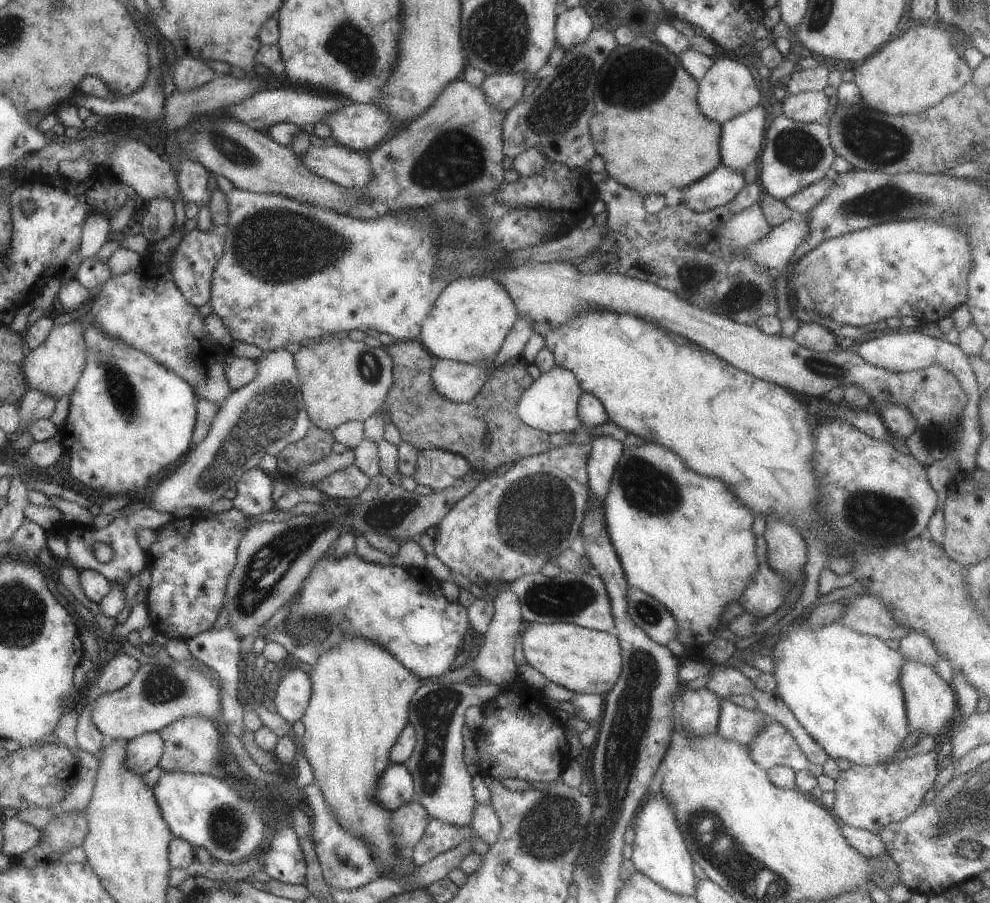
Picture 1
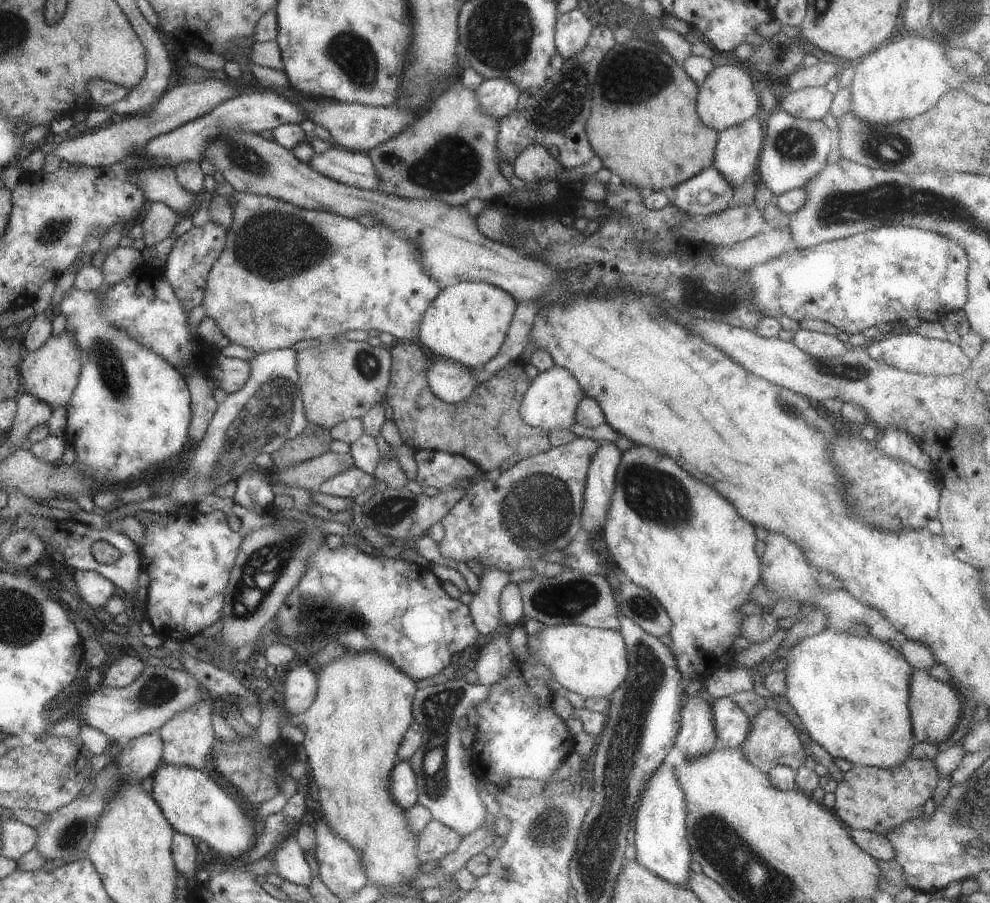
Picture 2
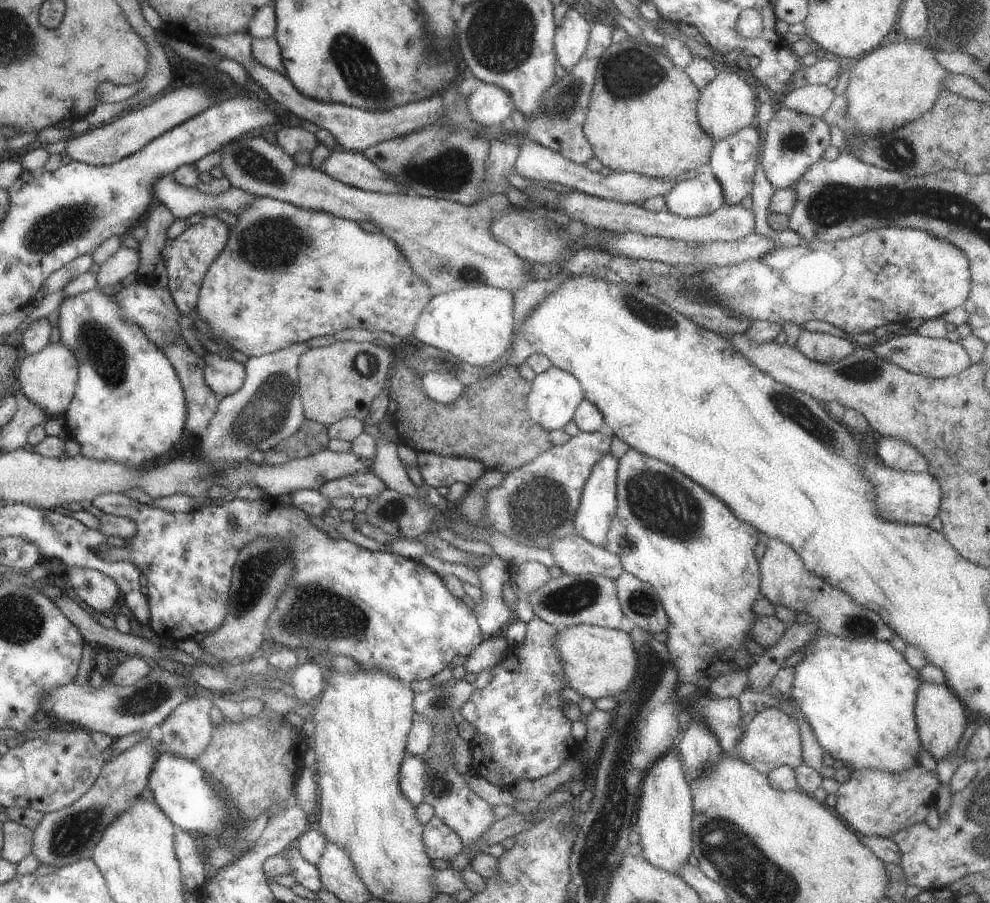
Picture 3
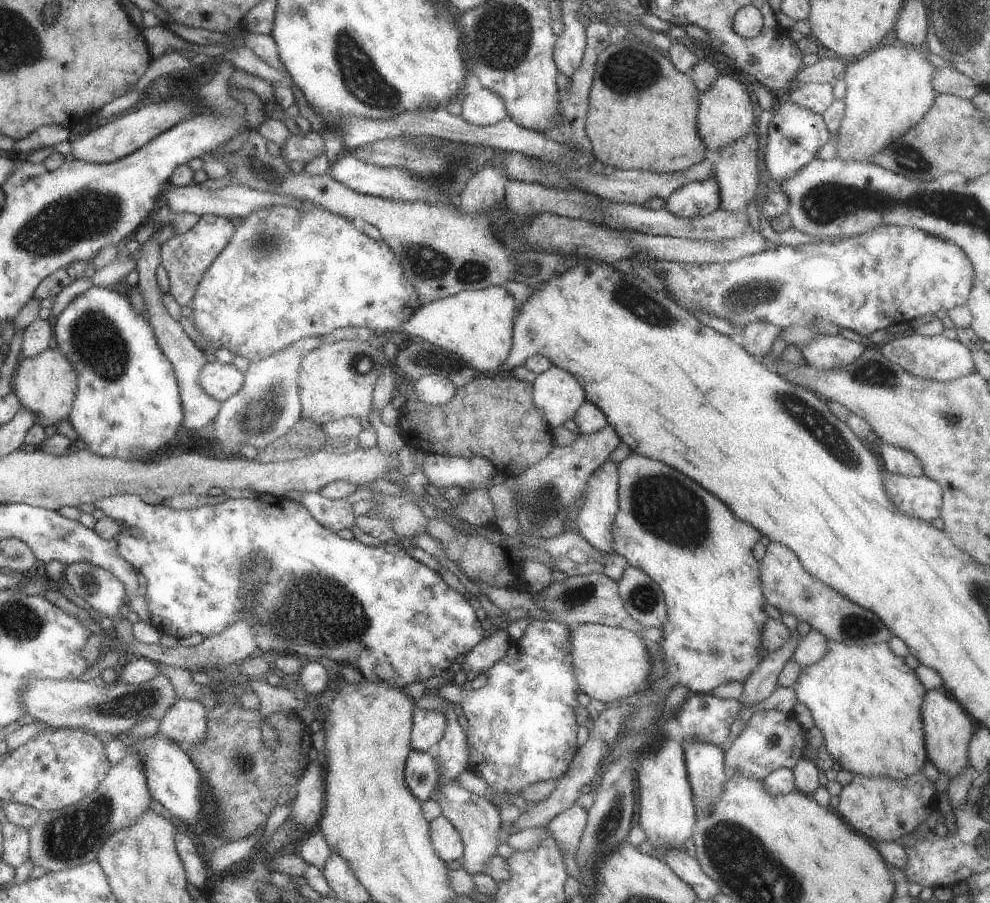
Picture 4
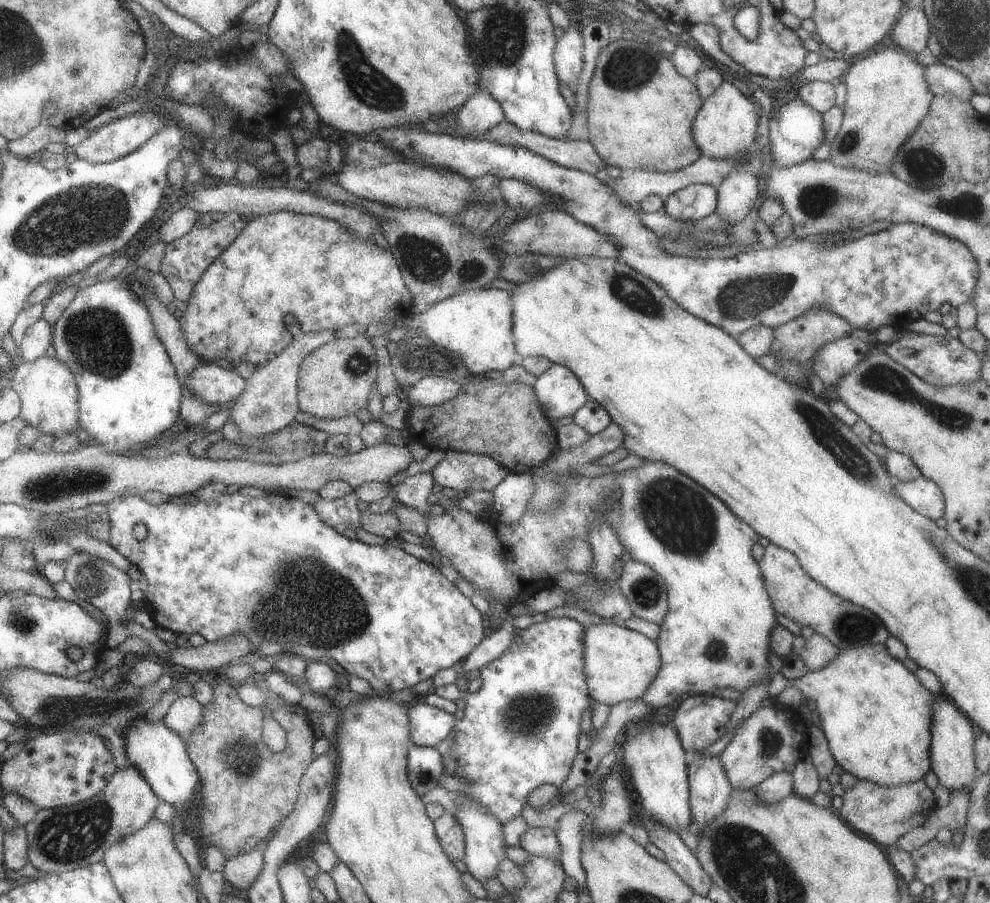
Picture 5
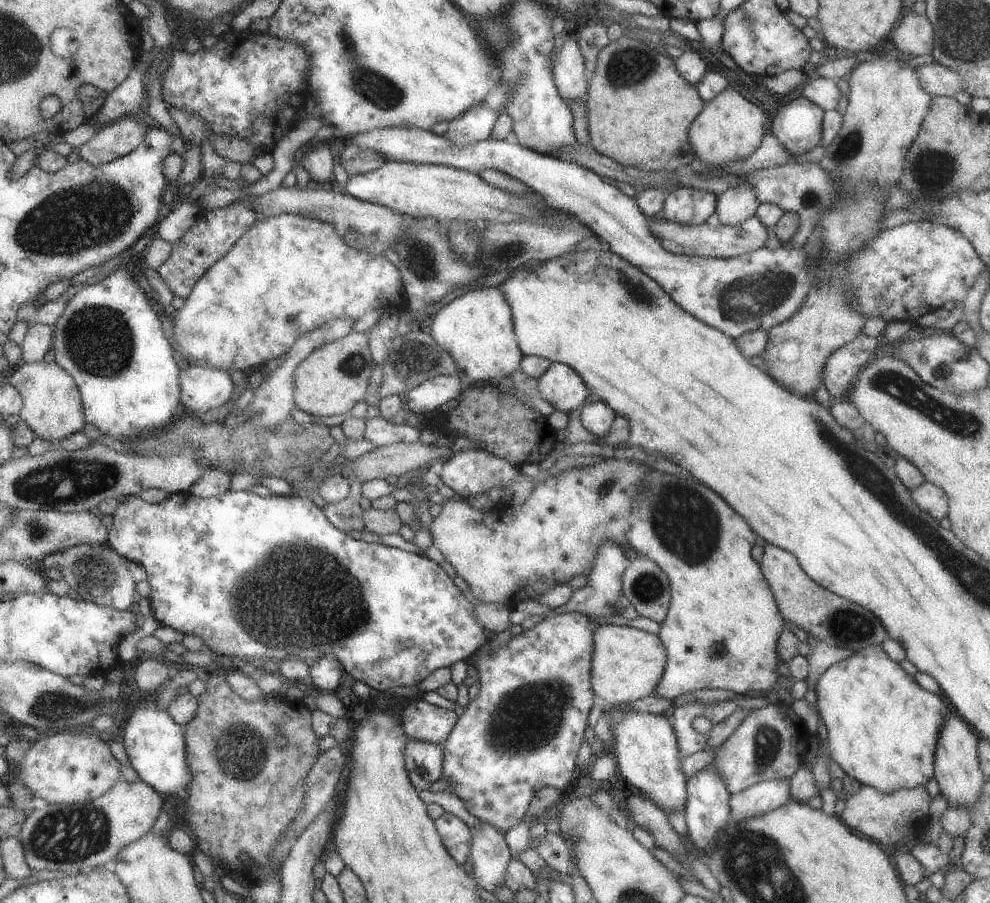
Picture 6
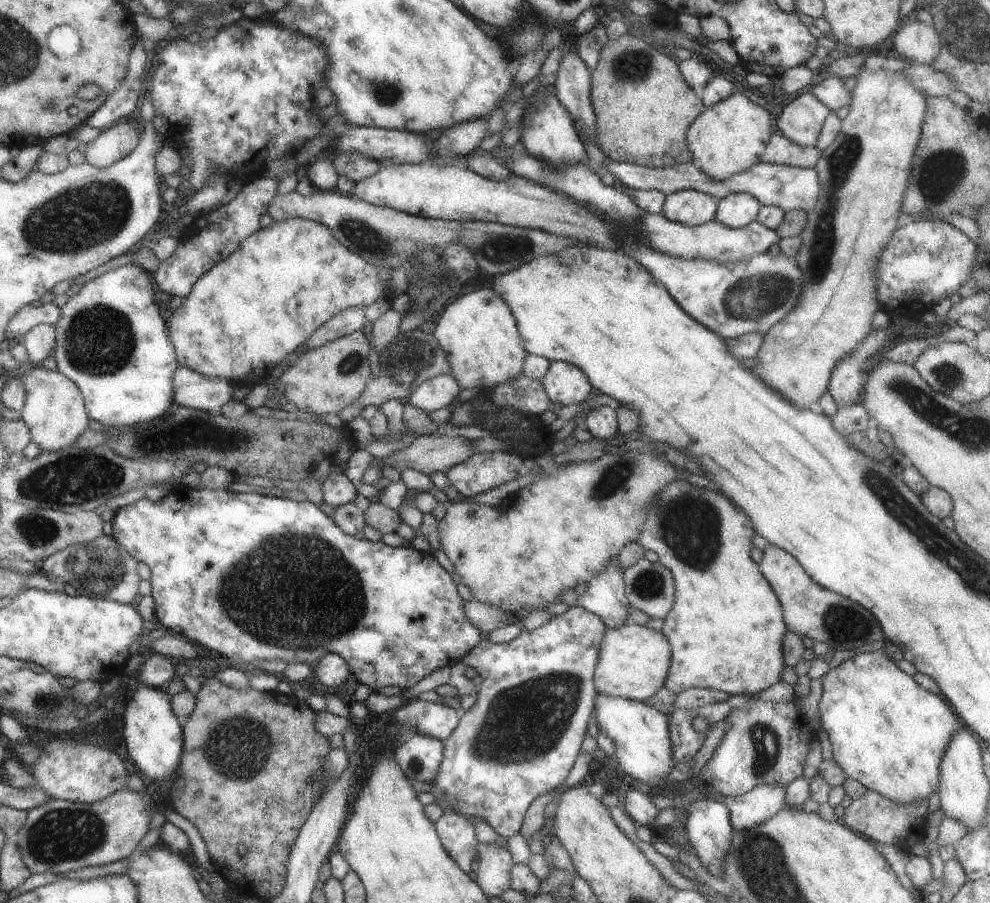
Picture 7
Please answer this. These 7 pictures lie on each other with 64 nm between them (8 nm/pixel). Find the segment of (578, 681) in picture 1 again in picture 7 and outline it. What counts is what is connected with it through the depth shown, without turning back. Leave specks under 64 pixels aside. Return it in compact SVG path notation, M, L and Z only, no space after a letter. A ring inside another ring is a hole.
M629 623L614 629L606 628L594 668L593 686L599 695L647 700L663 687L669 667L670 644L661 632Z

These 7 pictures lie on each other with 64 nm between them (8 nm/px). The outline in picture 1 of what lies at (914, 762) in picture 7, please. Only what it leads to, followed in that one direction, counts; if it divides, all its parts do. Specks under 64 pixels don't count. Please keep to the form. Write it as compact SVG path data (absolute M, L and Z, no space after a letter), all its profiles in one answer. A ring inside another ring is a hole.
M799 609L796 614L792 617L787 618L788 625L791 626L790 630L787 630L783 634L778 636L777 641L772 646L770 654L768 655L773 662L775 662L775 668L771 670L771 676L775 678L775 692L773 696L777 696L785 708L791 712L791 716L797 720L797 723L807 735L816 742L817 745L823 749L826 756L830 758L843 758L849 763L859 764L859 765L871 765L871 764L882 764L886 763L887 760L891 760L893 756L899 749L899 742L907 736L907 718L905 714L905 704L903 704L903 694L901 694L901 688L899 688L899 670L901 670L901 662L903 658L898 650L891 650L885 646L884 641L875 636L870 636L867 634L861 634L861 632L856 632L853 628L847 628L845 624L841 624L837 620L834 622L829 622L829 624L823 624L819 628L807 628L803 626L801 621L802 612Z

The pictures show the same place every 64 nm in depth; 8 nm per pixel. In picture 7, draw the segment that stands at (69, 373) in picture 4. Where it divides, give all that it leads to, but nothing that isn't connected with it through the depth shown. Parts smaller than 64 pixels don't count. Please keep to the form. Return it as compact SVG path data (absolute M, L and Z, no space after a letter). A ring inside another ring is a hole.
M40 364L33 365L32 368L25 370L17 378L25 389L24 401L19 413L21 420L29 429L30 441L35 442L41 451L63 451L67 447L71 447L78 439L78 436L87 430L87 424L89 424L80 392L75 384L59 371L47 371Z

